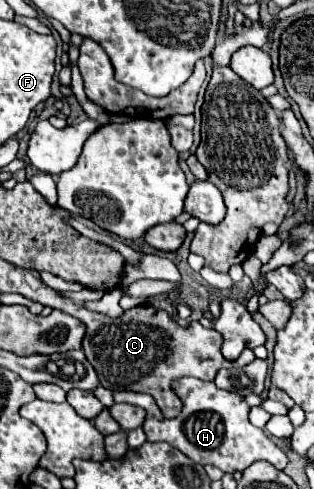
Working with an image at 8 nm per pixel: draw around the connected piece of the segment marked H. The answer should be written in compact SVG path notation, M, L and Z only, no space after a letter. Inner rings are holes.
M180 377L176 379L176 395L182 397L184 409L178 417L166 419L162 417L154 399L146 393L134 391L114 391L114 403L132 403L146 409L144 431L148 441L166 441L188 455L194 463L214 465L224 473L236 473L250 467L254 461L264 459L272 463L276 469L284 469L288 465L286 453L258 427L248 421L250 405L236 391L218 389L214 383L196 379L196 377Z

